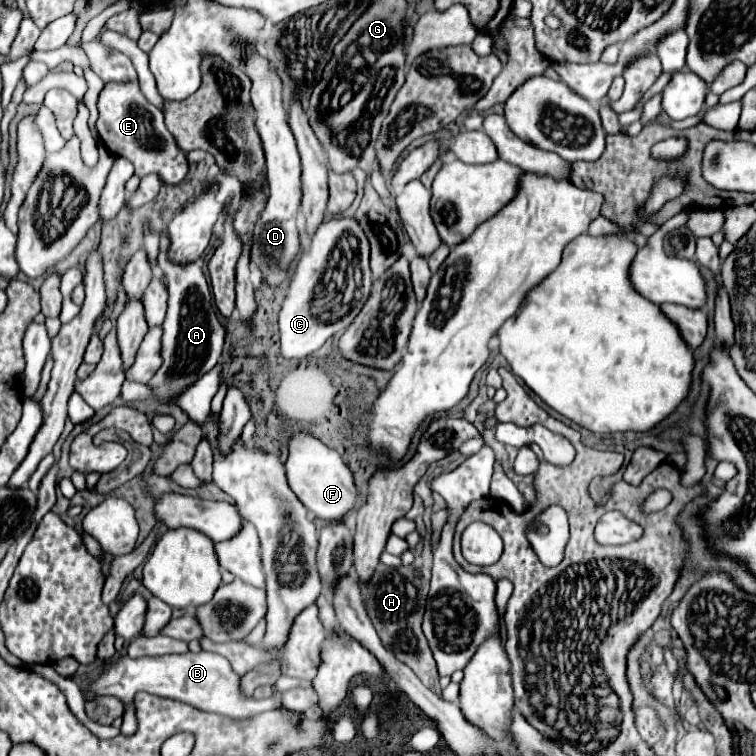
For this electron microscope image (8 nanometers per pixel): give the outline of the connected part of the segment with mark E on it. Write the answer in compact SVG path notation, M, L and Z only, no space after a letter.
M137 81L107 83L99 93L99 119L97 133L103 145L117 157L125 157L133 163L135 175L145 177L149 173L159 175L165 185L179 185L189 173L187 153L181 151L175 137L169 133L163 111L151 105L139 89Z

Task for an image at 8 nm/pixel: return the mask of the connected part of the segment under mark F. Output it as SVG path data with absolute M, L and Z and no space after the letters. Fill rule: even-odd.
M295 433L289 441L289 457L285 461L285 469L289 487L317 519L341 523L345 515L357 507L359 491L351 469L343 463L335 449L329 449L317 437L309 433Z

